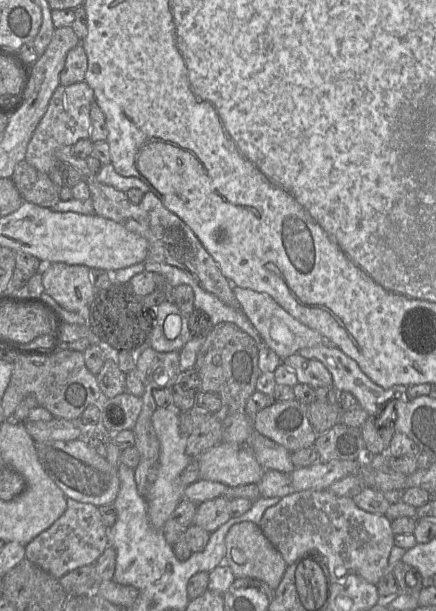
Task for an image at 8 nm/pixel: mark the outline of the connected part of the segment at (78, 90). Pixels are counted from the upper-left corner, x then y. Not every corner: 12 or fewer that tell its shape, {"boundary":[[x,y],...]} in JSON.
{"boundary":[[59,85],[24,160],[46,174],[89,138],[94,91]]}

